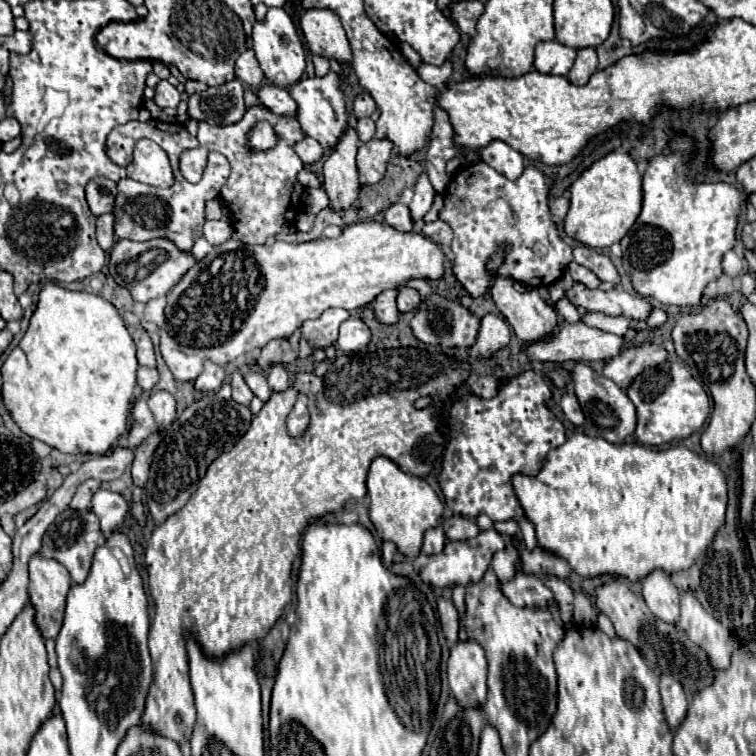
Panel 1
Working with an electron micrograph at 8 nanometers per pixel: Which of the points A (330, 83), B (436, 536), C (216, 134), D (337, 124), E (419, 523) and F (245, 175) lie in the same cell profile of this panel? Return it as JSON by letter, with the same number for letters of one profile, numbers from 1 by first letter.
{"A":1,"B":2,"C":3,"D":1,"E":4,"F":3}

